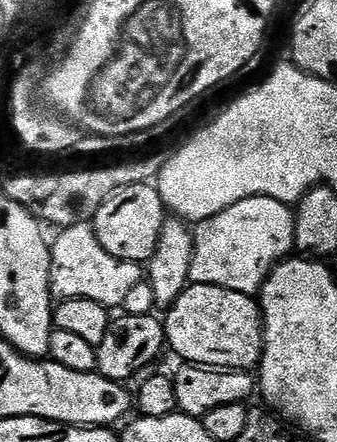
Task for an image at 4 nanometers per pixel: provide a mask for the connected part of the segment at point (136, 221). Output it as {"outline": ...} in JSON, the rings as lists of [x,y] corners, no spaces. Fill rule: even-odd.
{"outline":[[[153,183],[133,184],[120,190],[104,206],[100,206],[92,217],[92,227],[100,246],[121,260],[131,260],[145,265],[160,242],[160,230],[168,219],[168,209]]]}

